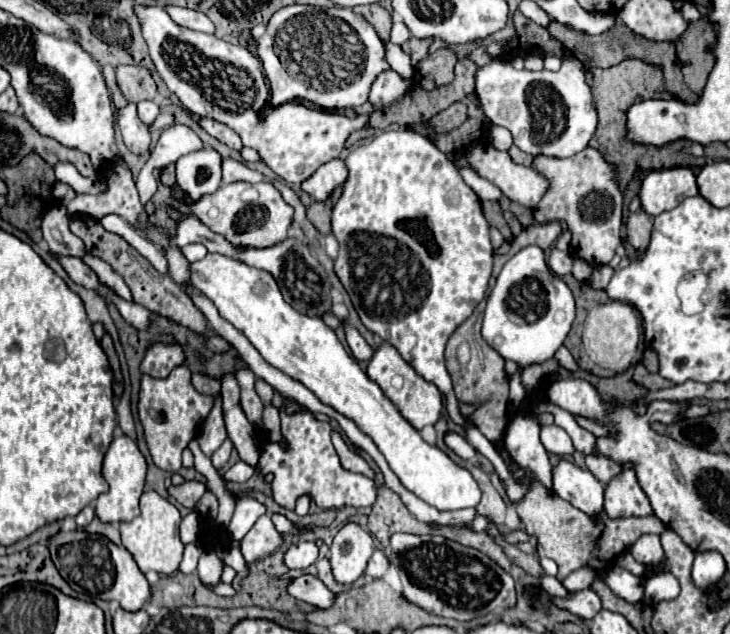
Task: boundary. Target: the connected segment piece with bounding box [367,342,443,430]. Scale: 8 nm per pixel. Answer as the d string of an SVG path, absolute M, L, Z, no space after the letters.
M381 342L375 348L375 354L367 366L367 376L371 376L371 380L375 380L379 384L379 388L383 388L383 394L395 404L395 408L401 412L401 416L415 428L421 430L425 426L433 426L439 420L441 408L443 408L443 394L439 392L439 388L427 380L423 380L401 356L399 352L387 344Z

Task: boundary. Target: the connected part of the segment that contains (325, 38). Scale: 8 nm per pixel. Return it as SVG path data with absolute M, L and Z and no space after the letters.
M285 6L271 16L265 36L257 40L257 52L271 86L266 112L291 100L309 100L321 108L357 108L367 102L377 74L389 70L381 38L351 8Z

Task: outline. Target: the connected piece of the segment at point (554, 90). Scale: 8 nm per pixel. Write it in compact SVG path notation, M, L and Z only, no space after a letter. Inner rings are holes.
M565 54L561 60L561 68L557 72L525 72L525 70L515 70L511 62L507 60L491 60L487 66L477 68L475 74L475 94L481 102L481 108L485 116L491 120L495 126L503 126L513 134L513 144L533 156L555 156L555 158L569 158L587 148L595 128L597 128L597 112L591 100L591 90L585 82L585 68L579 58ZM523 96L549 96L545 100L529 100Z

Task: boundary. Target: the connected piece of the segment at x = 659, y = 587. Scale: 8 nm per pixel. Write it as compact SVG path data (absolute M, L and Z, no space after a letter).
M655 574L645 580L645 602L655 606L657 602L663 600L673 600L680 593L680 585L676 578L671 574Z

